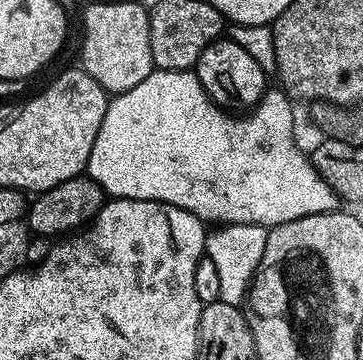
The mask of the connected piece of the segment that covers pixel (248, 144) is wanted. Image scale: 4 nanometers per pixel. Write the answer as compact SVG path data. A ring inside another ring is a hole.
M155 69L153 74L149 74L136 88L132 88L124 94L111 97L109 99L104 120L100 124L100 132L96 132L96 144L92 144L90 153L90 165L88 167L89 177L102 185L103 191L111 199L115 198L135 198L136 200L148 200L149 202L163 202L172 204L176 208L184 208L184 212L192 212L201 218L206 224L225 224L235 226L236 224L252 224L253 226L279 226L288 220L296 220L304 216L313 214L329 214L339 209L340 198L335 193L334 187L322 178L313 161L304 151L298 147L298 142L294 139L294 110L290 107L290 102L286 99L285 89L267 89L266 93L255 103L253 103L251 114L246 114L243 118L237 118L234 114L229 114L229 109L223 108L202 86L197 73L190 70L160 70Z

